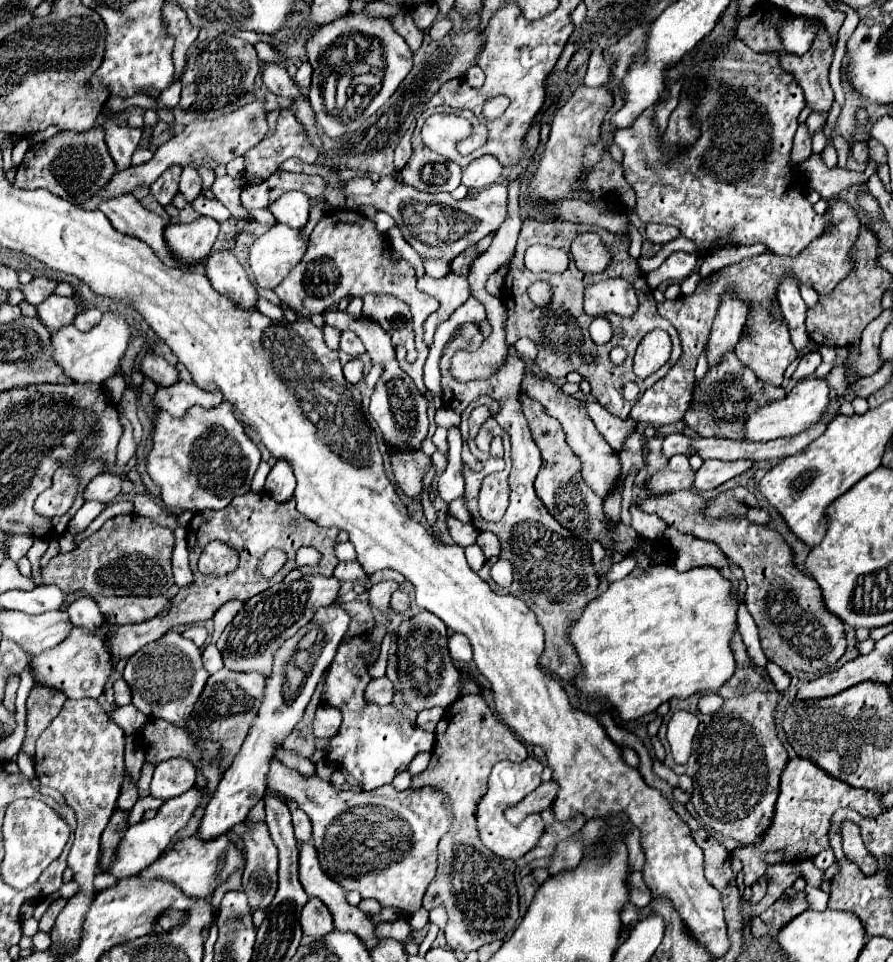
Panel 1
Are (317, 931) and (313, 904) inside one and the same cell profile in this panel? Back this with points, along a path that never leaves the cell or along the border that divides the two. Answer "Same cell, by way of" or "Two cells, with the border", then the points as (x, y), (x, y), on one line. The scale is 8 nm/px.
Same cell, by way of (314, 930)

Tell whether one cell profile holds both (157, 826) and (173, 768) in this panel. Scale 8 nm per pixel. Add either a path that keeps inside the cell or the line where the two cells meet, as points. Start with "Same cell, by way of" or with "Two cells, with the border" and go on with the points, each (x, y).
Two cells, with the border (163, 802), (178, 797), (178, 795), (182, 795), (182, 793), (189, 791), (195, 786)

